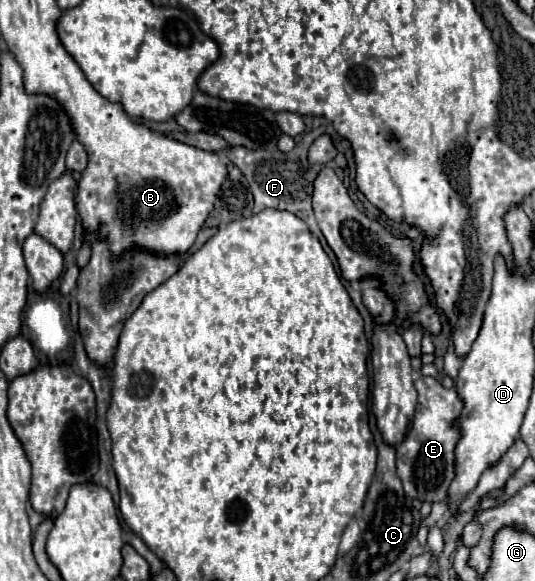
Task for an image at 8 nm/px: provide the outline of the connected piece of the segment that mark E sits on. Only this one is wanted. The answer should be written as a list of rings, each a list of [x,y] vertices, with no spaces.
[[[432,376],[416,378],[414,388],[418,392],[418,404],[404,440],[396,446],[396,470],[410,498],[440,502],[446,498],[448,484],[454,476],[454,446],[458,442],[458,432],[452,428],[452,420],[460,414],[462,402],[454,388],[446,390]]]

